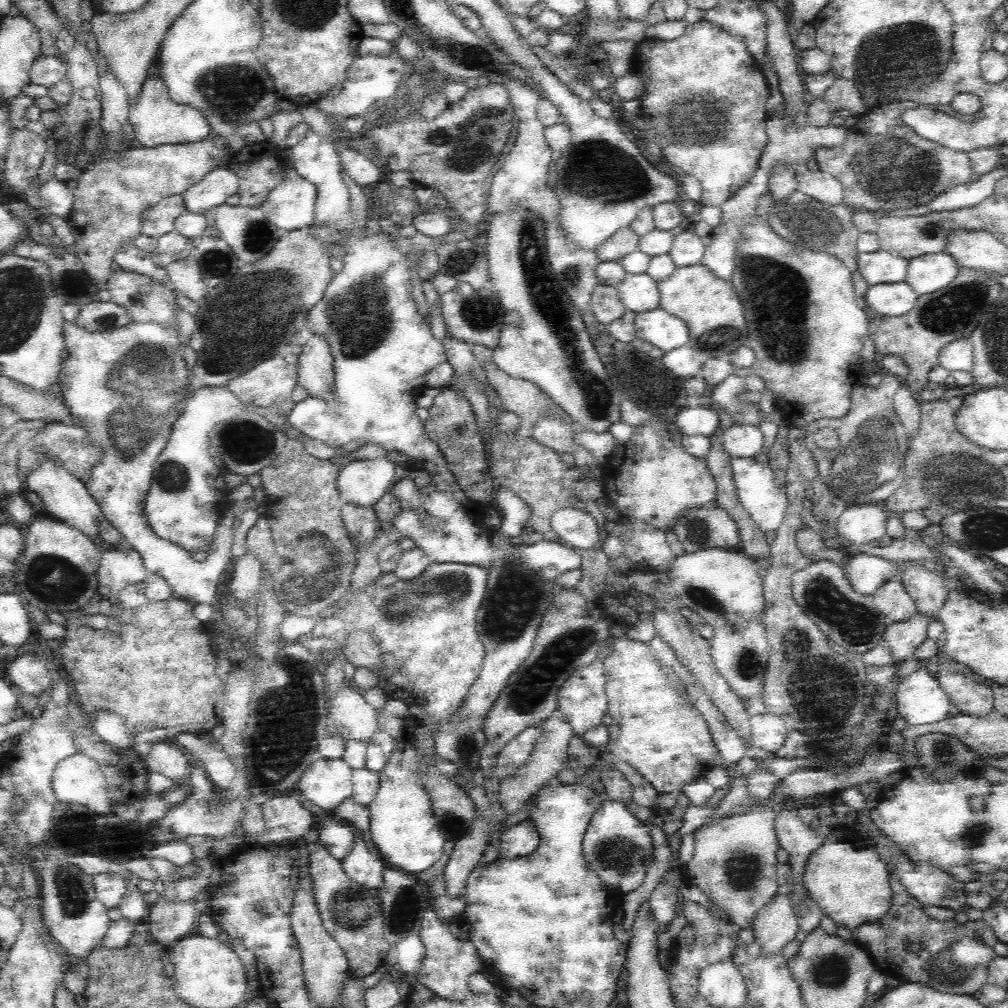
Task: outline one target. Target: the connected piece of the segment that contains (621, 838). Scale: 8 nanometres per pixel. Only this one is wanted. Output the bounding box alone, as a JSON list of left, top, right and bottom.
[583,798,655,894]

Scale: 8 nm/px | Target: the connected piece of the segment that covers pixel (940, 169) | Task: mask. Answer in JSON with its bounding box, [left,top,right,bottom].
[815,102,975,214]

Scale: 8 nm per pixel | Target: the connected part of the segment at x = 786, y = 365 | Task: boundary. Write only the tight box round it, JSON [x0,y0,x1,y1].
[732,213,869,428]

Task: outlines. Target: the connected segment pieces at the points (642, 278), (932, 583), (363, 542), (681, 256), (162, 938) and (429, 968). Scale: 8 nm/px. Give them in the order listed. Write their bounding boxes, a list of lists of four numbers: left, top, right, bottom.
[[615,273,659,313],[900,562,948,619],[341,503,381,548],[669,231,707,267],[145,898,201,949],[416,907,487,1002]]

